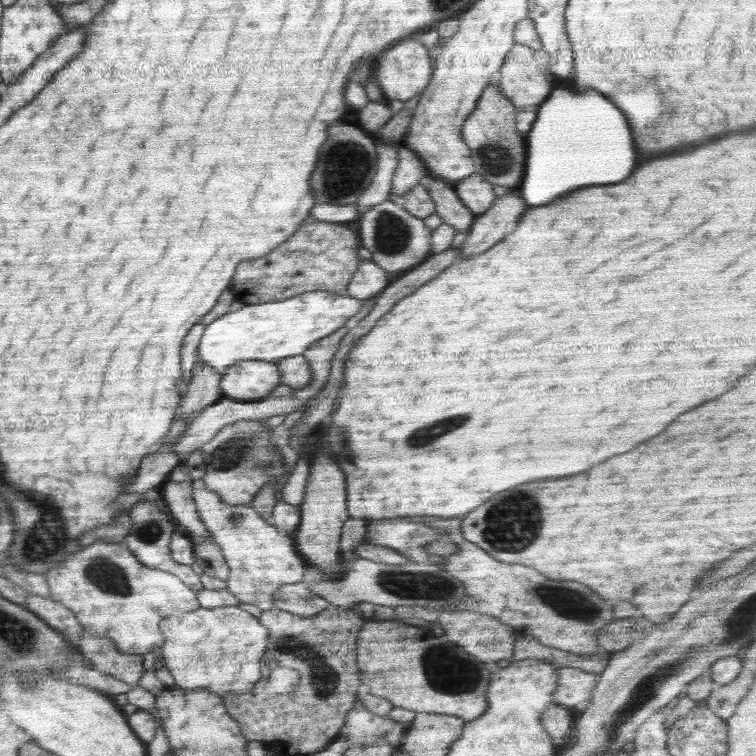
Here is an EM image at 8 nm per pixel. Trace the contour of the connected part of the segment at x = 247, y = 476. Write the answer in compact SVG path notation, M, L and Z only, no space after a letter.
M240 420L224 426L210 442L201 446L205 472L202 484L206 489L218 493L226 504L246 504L256 498L256 494L272 480L286 476L282 454L272 445L274 429L265 426L267 420Z

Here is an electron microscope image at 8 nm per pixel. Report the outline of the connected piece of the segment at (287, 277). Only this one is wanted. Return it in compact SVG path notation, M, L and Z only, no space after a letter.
M306 219L292 236L270 253L238 264L228 289L235 300L244 302L244 305L276 302L317 291L344 296L360 266L361 259L356 249L360 244L363 242L359 230L350 228L350 223Z

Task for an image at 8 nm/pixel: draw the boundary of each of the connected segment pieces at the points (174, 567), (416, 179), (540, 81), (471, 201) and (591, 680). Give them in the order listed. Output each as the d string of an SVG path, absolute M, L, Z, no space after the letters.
M144 498L144 501L140 501L140 503L135 503L129 509L129 512L130 533L128 533L128 536L123 540L128 549L134 553L134 556L136 556L142 564L170 572L170 574L182 580L182 582L197 595L203 589L200 577L194 573L190 565L181 565L174 561L172 555L170 555L170 540L172 540L172 534L174 534L174 530L176 530L176 520L172 518L157 501L154 502L148 500L148 498Z
M403 144L397 149L399 162L394 172L389 194L405 195L410 189L423 182L427 177L425 165Z
M516 44L506 55L502 68L498 70L495 79L496 86L502 90L502 94L516 106L518 110L537 109L549 96L554 85L550 82L550 73L544 70L542 60L537 50L526 48L522 44Z
M477 173L464 180L455 188L455 192L476 217L489 211L497 198L493 185L486 182Z
M560 668L556 674L558 684L553 691L553 702L556 705L579 708L591 700L598 684L598 675L570 668Z

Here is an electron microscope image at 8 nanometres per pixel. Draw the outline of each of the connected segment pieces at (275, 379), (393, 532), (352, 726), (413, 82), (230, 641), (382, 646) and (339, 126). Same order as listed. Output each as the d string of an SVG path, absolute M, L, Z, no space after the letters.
M246 360L230 366L221 377L223 397L239 401L254 401L268 397L280 384L282 371L278 363Z
M394 518L394 520L368 520L366 524L366 540L368 544L384 546L394 555L404 557L407 562L426 563L430 554L424 546L432 544L444 536L444 531L430 528L422 522L410 518Z
M356 697L352 709L346 713L346 721L338 735L346 738L348 749L356 744L374 746L380 738L386 738L388 744L397 751L400 749L406 728L408 728L408 723L374 714L370 709L366 709L363 702Z
M406 37L394 43L384 54L376 57L373 65L373 78L379 82L387 101L408 101L420 94L433 77L429 50L415 37Z
M220 606L218 608L198 607L184 616L170 615L161 620L159 629L165 637L161 649L165 667L174 678L175 687L182 688L187 692L204 688L213 694L223 697L224 692L245 694L260 680L260 666L265 656L269 630L262 625L258 617L254 617L248 611L239 606Z
M365 621L357 635L357 666L361 684L370 687L370 694L388 700L393 707L413 710L415 713L457 715L465 722L472 722L486 712L492 666L467 654L446 636L378 642L378 632L382 630L380 624L382 622Z
M340 122L326 128L328 138L319 149L316 170L309 179L317 203L356 203L377 172L378 154L373 136L360 126Z

